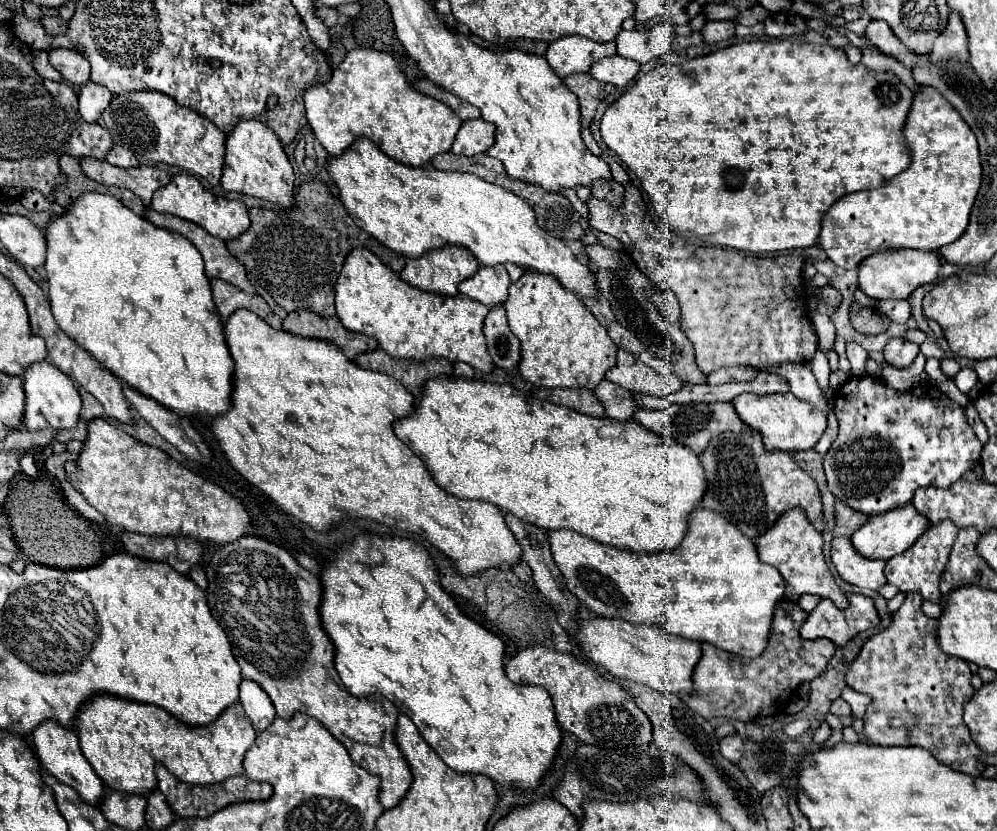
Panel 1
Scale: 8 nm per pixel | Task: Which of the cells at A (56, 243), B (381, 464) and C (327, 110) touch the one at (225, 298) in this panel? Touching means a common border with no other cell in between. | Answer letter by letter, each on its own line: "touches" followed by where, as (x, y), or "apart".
A: touches (213, 301)
B: touches (256, 315)
C: apart

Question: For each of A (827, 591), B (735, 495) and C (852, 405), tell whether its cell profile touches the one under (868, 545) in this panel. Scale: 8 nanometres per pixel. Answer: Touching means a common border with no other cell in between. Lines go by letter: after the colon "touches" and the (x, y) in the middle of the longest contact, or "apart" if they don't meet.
A: apart
B: apart
C: touches (889, 509)

